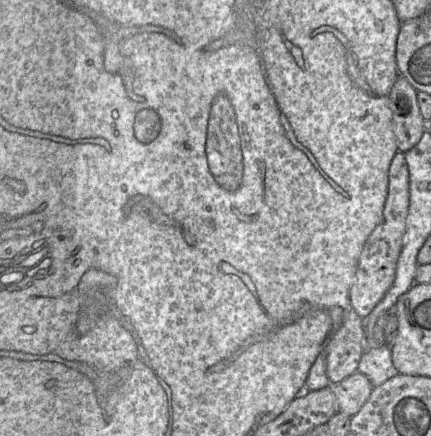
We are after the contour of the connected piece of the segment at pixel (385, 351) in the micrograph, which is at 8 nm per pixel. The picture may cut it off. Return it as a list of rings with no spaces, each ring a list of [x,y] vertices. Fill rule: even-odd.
[[[387,345],[363,350],[357,371],[364,374],[373,387],[378,387],[399,374],[392,362],[391,349]]]

